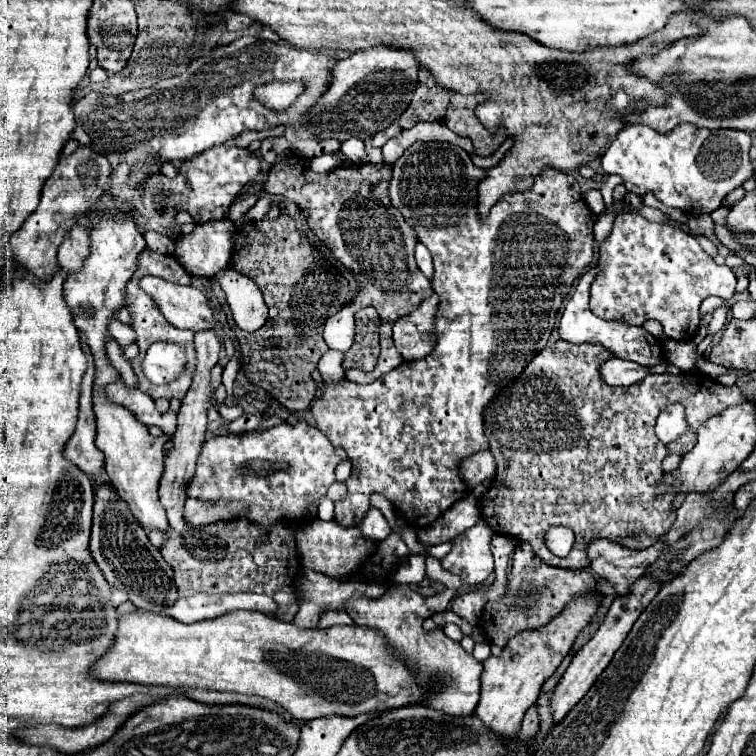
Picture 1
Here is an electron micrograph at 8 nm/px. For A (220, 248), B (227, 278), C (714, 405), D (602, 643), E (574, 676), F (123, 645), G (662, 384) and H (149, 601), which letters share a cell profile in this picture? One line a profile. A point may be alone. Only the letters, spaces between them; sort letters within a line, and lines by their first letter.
A
B
C G
D E
F
H

